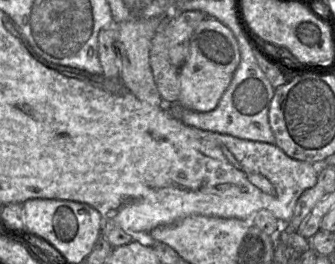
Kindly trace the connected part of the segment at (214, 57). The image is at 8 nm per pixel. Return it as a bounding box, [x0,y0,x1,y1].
[178,17,240,112]

